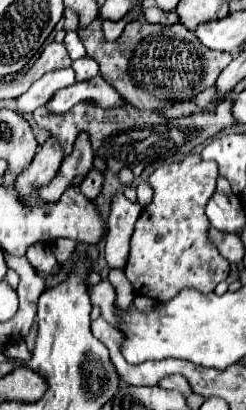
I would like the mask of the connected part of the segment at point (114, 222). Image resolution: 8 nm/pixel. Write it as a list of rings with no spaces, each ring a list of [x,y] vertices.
[[[117,192],[111,200],[109,210],[109,234],[105,242],[105,260],[109,268],[123,268],[125,258],[129,254],[129,238],[133,234],[133,226],[141,214],[139,202],[129,202],[123,192]]]

